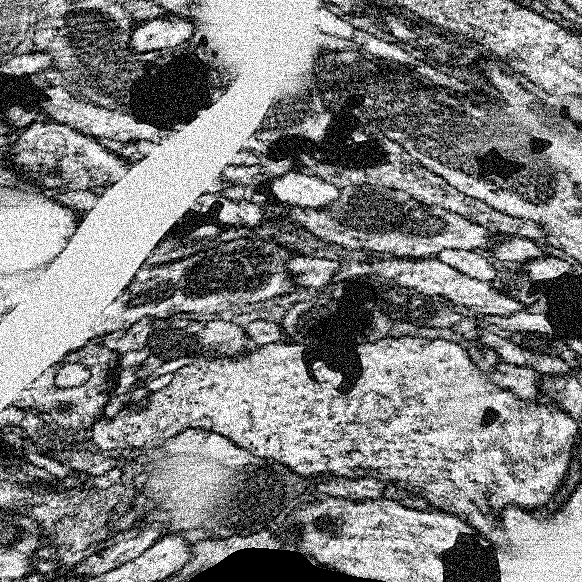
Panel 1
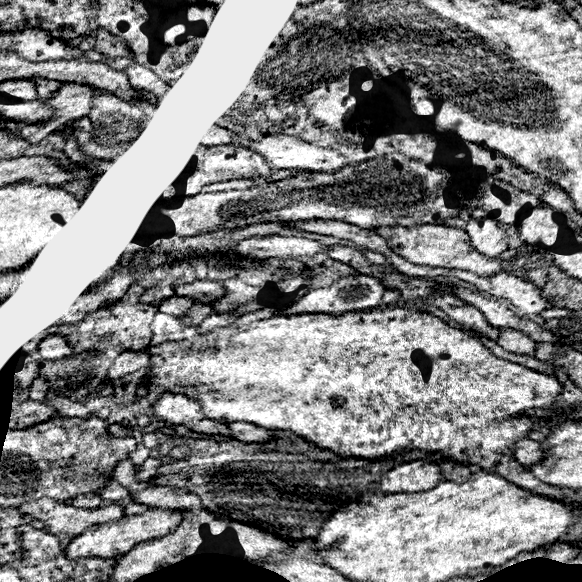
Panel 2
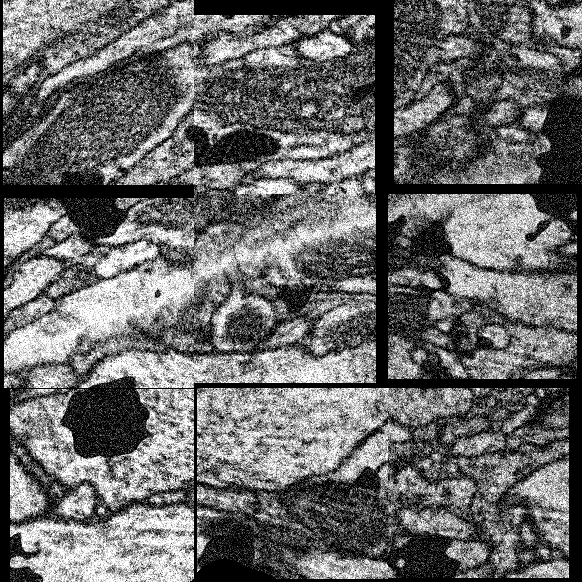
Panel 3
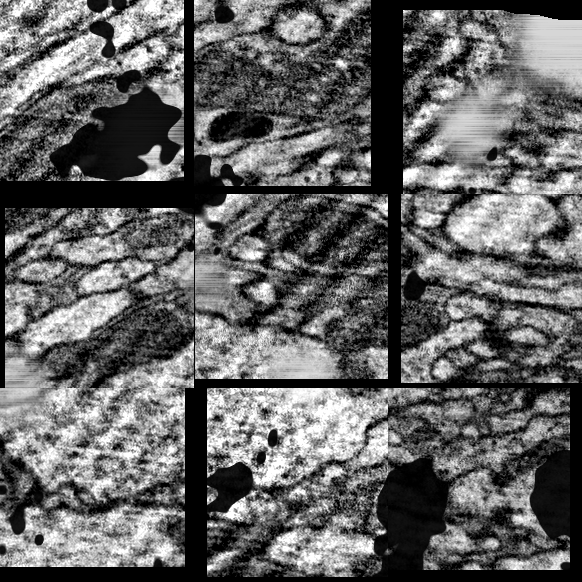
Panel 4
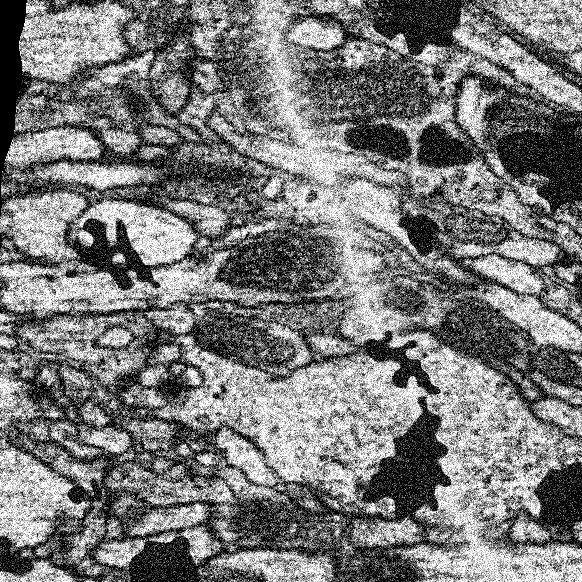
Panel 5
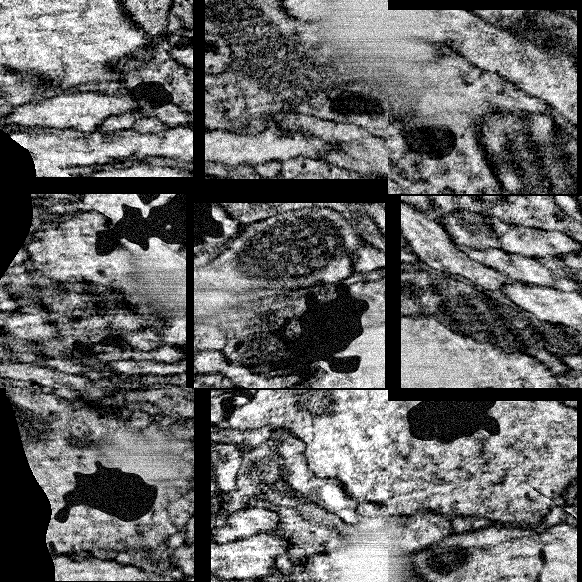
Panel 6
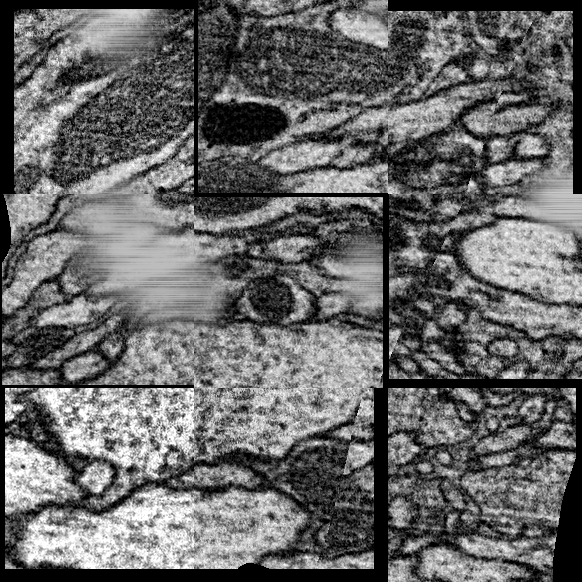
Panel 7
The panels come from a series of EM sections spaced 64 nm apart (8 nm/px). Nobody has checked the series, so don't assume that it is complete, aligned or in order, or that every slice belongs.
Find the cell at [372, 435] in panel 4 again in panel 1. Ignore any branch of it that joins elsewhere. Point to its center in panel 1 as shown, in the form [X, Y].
[211, 446]

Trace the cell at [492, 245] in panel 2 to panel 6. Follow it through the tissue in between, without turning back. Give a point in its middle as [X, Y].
[524, 271]

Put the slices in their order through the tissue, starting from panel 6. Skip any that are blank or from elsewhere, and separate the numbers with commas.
6, 4, 5, 3, 1, 7, 2

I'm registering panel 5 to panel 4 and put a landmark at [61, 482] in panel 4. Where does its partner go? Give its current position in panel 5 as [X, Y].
[532, 514]

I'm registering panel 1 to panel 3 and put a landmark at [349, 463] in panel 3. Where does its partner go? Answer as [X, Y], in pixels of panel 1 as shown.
[246, 452]

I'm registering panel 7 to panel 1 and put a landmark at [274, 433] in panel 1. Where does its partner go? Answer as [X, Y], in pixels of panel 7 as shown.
[303, 408]

